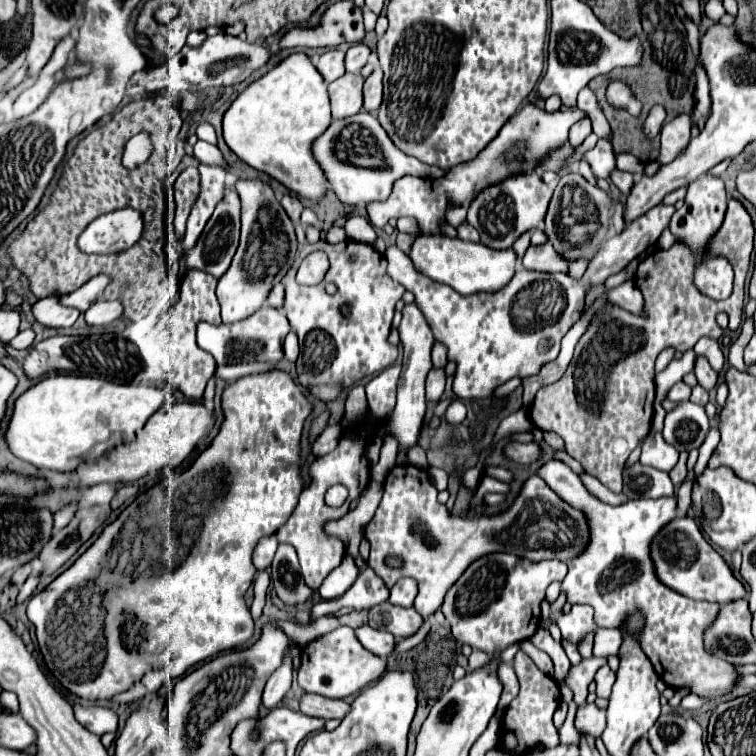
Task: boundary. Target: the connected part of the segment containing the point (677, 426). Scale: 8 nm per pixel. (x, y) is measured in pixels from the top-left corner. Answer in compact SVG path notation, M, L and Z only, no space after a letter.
M683 402L675 410L667 412L663 438L673 444L679 452L689 452L699 448L709 432L709 420L703 406L693 402Z

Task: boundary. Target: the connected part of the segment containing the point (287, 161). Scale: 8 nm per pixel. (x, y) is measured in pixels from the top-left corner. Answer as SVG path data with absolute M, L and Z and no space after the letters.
M299 52L279 62L235 98L223 116L223 136L229 148L249 166L267 172L303 198L321 200L327 196L329 182L317 160L313 160L313 140L317 140L329 124L327 84L309 56Z

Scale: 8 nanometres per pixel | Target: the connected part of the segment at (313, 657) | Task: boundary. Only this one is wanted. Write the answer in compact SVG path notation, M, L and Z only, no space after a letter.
M339 626L337 630L309 642L303 648L297 682L303 692L321 694L327 698L349 698L359 690L363 690L367 684L381 678L385 672L387 672L387 660L365 650L357 640L353 628Z

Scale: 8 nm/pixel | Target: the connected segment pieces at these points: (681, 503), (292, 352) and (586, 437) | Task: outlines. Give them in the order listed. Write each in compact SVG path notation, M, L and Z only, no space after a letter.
M691 476L677 490L677 510L679 510L679 514L685 516L689 508L691 508Z
M291 330L291 332L287 334L287 338L285 338L285 358L287 358L287 360L291 360L291 362L295 362L295 360L297 360L297 356L299 356L297 334Z
M731 198L725 222L709 244L711 252L725 256L735 270L733 294L719 302L701 296L693 286L695 260L685 244L675 242L669 250L653 250L639 264L635 274L635 284L645 298L647 318L607 304L595 314L587 332L581 336L565 376L555 384L539 388L529 412L533 424L541 430L559 434L565 440L567 454L581 462L585 472L595 476L609 490L623 490L621 472L625 460L651 430L657 356L669 346L675 346L675 350L689 350L701 336L721 338L723 330L715 320L719 312L729 314L733 332L741 328L745 276L755 248L753 238L755 228L747 208L737 198Z

